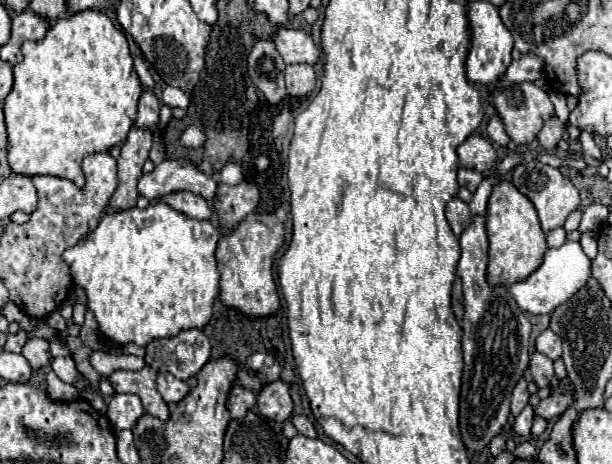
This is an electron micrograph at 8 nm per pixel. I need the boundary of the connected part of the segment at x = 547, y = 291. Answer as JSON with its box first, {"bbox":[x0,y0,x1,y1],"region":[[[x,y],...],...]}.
{"bbox":[508,241,590,315],"region":[[[566,241],[562,247],[548,249],[544,253],[542,265],[524,281],[516,281],[508,285],[508,291],[512,293],[512,297],[516,299],[522,311],[528,311],[532,315],[544,315],[544,313],[552,313],[558,305],[568,301],[578,289],[582,289],[588,277],[590,277],[590,259],[582,251],[580,243]]]}

